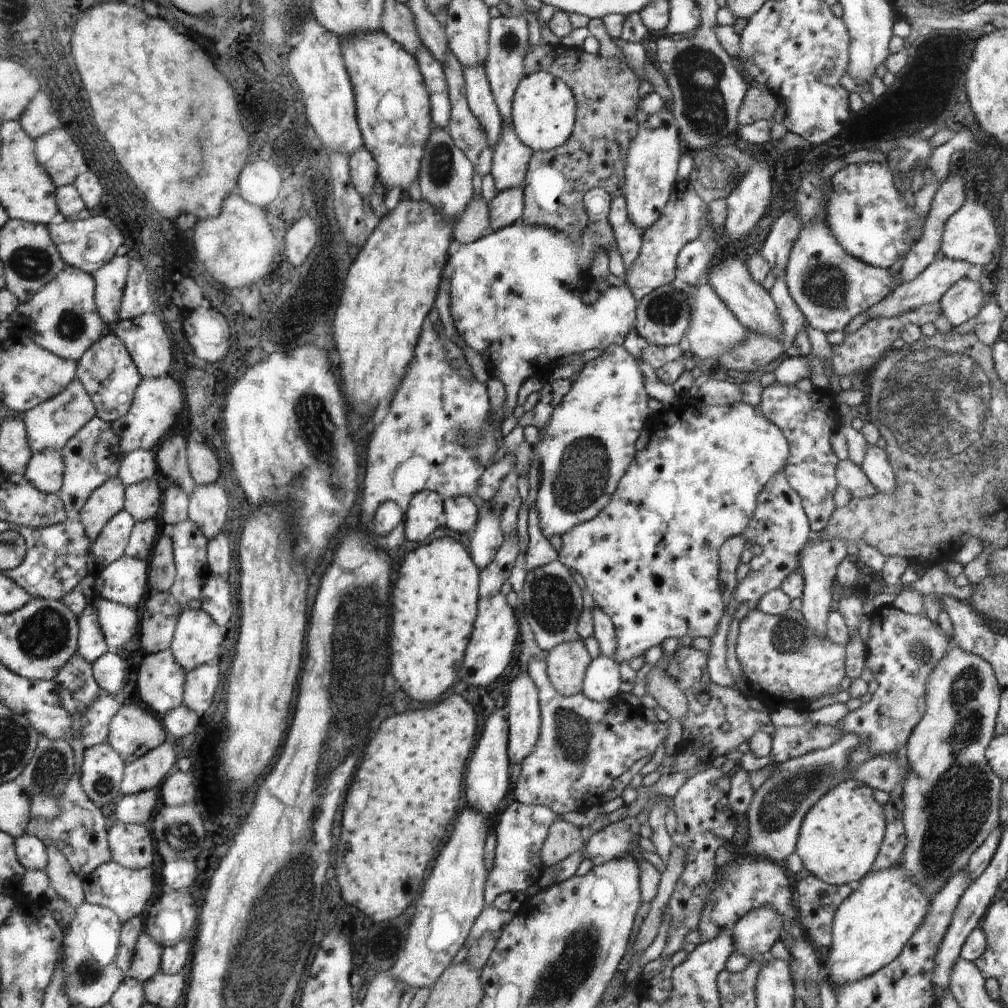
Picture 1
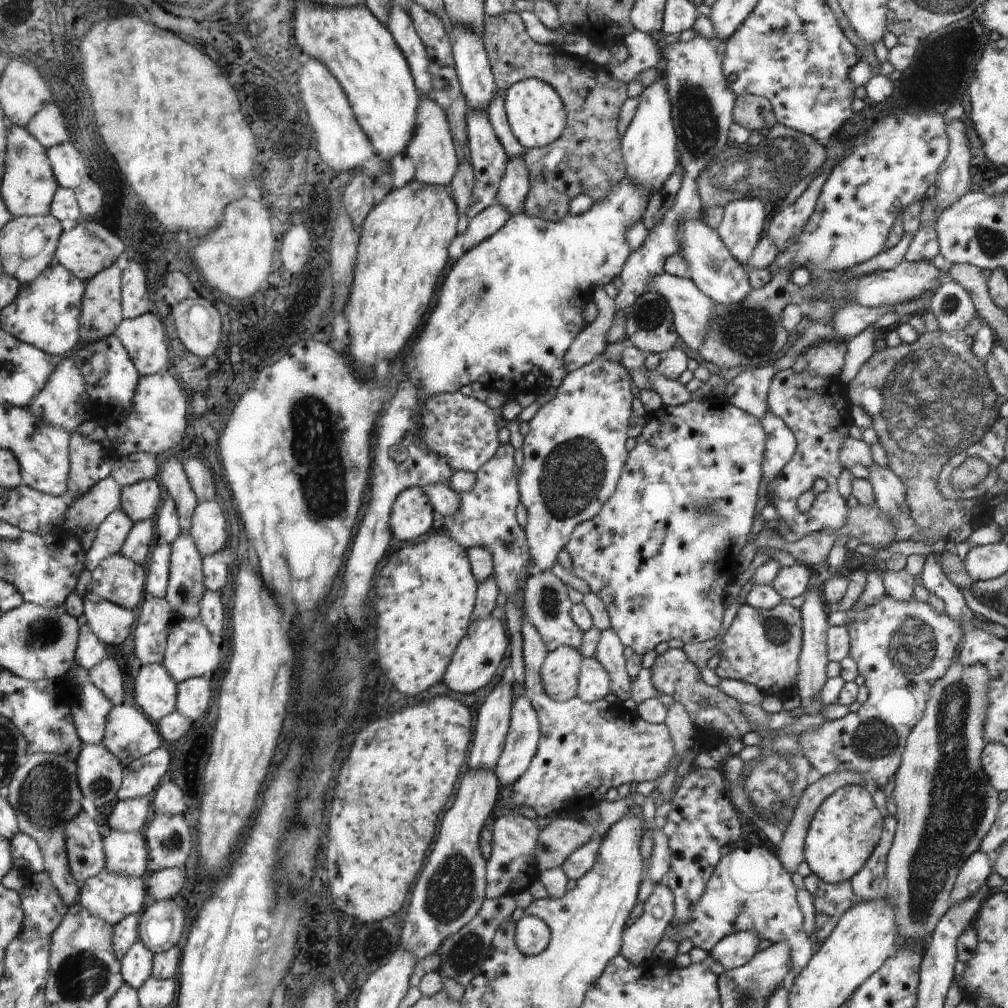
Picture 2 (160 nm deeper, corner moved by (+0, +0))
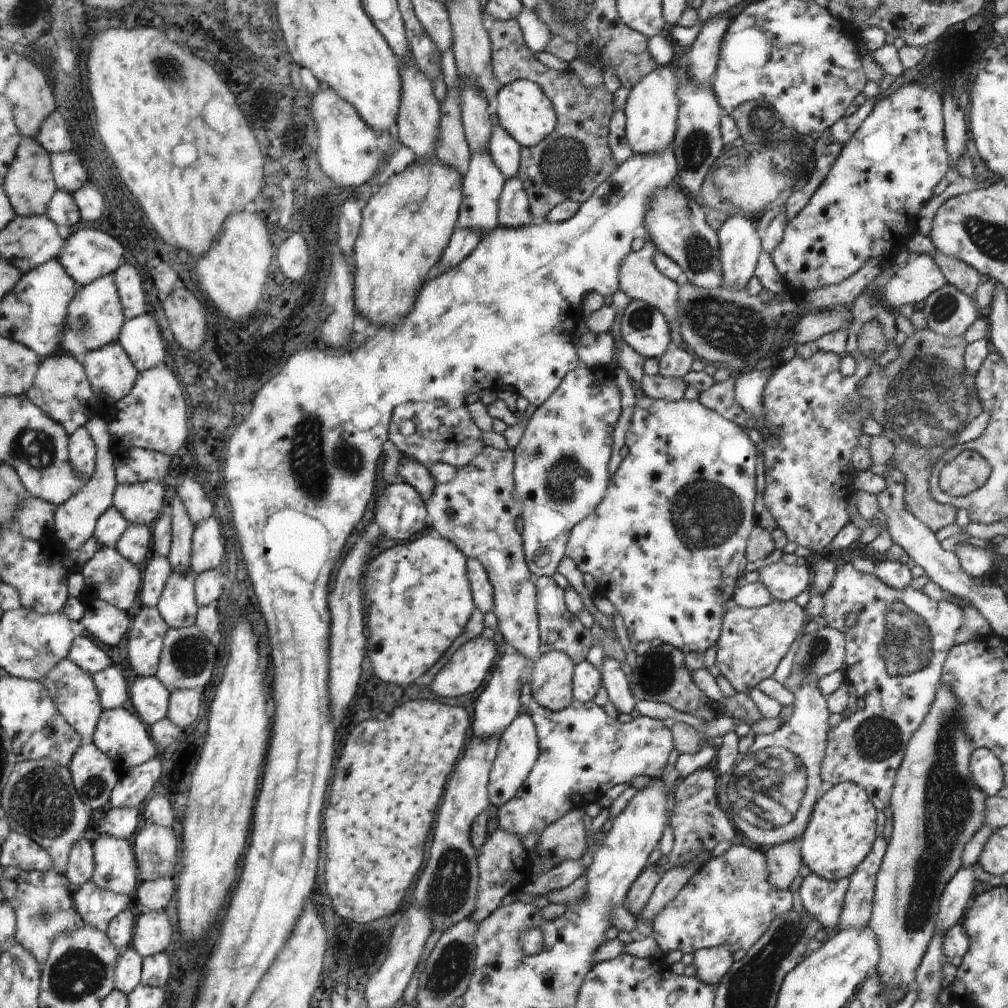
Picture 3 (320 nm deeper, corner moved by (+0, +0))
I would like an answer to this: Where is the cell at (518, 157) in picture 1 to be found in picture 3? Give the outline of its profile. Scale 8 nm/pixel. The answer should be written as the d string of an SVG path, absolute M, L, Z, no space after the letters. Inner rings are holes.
M516 176L507 180L499 200L499 226L506 228L527 227L532 225L531 210L528 210L526 189L523 181Z

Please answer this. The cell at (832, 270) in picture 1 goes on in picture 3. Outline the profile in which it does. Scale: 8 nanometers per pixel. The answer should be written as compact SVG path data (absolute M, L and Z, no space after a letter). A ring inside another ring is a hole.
M912 254L904 266L901 266L879 291L881 300L888 306L898 309L902 304L918 304L931 292L942 288L947 283L942 271L930 255Z

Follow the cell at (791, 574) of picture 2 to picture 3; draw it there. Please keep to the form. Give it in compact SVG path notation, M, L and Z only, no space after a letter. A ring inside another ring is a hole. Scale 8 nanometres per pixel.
M780 560L768 565L758 565L759 580L774 599L789 601L806 589L811 589L810 572L806 565L788 565Z

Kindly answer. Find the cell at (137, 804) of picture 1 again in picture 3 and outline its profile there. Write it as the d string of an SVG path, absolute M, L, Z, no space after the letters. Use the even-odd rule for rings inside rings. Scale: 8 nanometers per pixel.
M110 808L105 813L94 829L94 835L130 840L143 825L142 810L137 808Z

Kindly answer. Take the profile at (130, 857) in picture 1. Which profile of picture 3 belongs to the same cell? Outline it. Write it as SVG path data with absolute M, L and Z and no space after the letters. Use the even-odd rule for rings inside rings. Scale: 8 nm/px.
M94 835L94 868L91 881L101 889L134 898L138 886L138 865L130 842L108 835Z

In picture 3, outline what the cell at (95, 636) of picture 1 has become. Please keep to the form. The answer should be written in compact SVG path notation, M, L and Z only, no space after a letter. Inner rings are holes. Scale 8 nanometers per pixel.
M81 630L78 631L74 642L72 642L67 658L79 665L80 668L87 670L93 676L97 672L112 666L108 654L98 644L94 644L88 638L87 633L81 633Z

